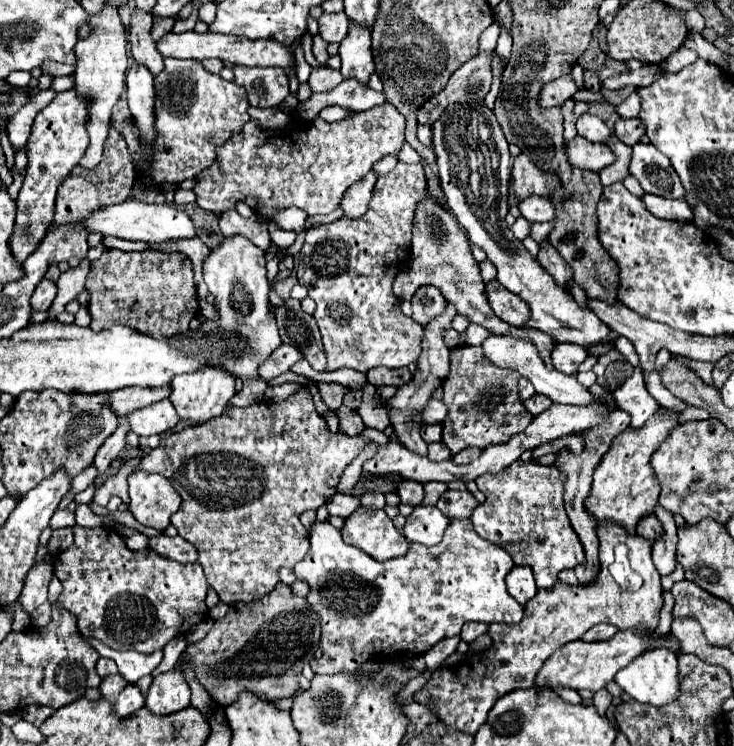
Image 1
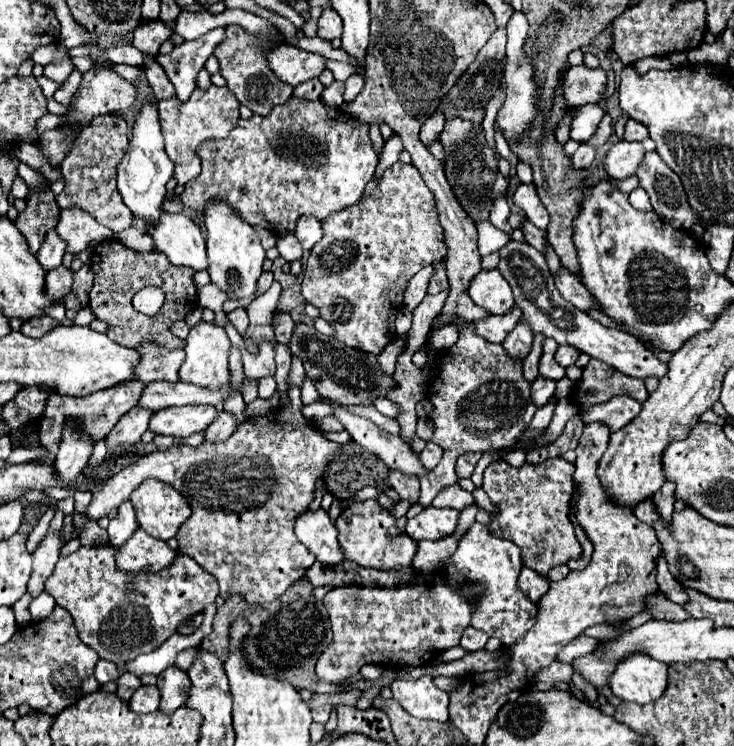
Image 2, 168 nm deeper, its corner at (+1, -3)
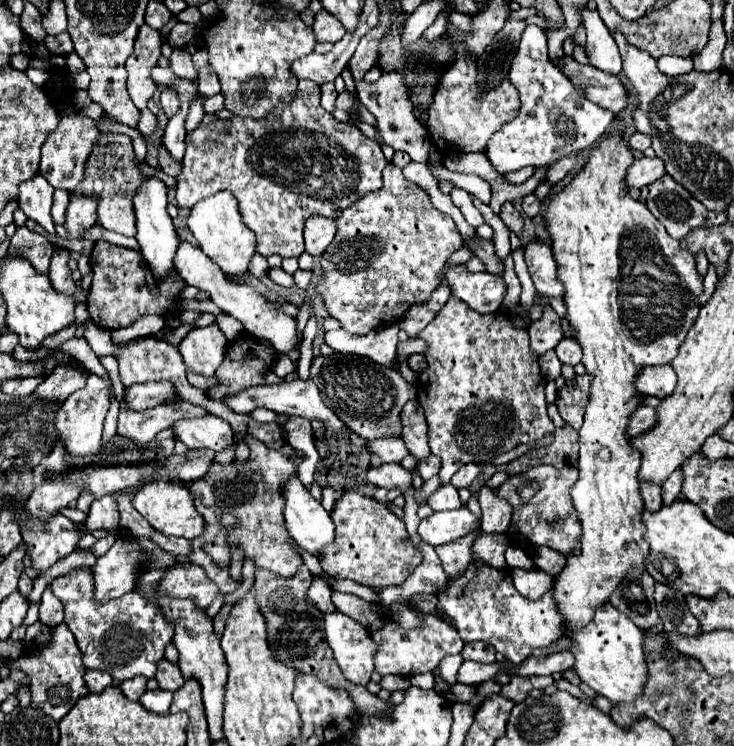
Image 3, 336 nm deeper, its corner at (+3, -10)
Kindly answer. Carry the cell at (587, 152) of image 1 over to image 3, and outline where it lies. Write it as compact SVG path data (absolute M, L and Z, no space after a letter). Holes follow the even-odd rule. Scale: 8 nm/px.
M637 157L633 161L633 165L627 169L627 177L625 177L625 183L629 187L645 187L649 183L653 183L655 179L663 177L665 175L665 169L663 169L663 161L659 157Z

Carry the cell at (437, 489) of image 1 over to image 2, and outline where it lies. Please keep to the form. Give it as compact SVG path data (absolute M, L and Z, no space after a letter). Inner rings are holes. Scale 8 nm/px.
M455 318L451 324L459 326L459 340L437 356L437 372L433 372L427 392L433 404L429 420L435 426L431 442L443 448L443 458L429 474L419 478L421 506L431 506L441 488L457 484L455 462L461 454L513 446L537 412L531 400L531 382L523 378L523 362L505 356L503 344L487 342L469 322Z

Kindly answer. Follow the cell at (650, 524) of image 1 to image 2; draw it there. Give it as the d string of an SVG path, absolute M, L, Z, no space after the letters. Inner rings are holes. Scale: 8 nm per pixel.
M643 500L641 504L637 504L637 508L635 508L635 516L637 516L641 522L649 524L649 526L653 526L653 524L659 520L657 510L653 508L653 500Z

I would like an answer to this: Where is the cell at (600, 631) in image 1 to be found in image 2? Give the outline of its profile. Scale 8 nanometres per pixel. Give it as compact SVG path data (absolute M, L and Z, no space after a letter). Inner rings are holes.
M577 636L573 638L565 648L561 648L561 652L557 654L555 660L565 662L565 664L573 664L575 658L581 658L585 654L591 654L593 648L597 646L597 638L589 638L589 636Z

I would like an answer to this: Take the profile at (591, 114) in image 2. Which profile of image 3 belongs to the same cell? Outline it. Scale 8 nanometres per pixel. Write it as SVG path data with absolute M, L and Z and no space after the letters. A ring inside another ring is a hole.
M527 25L521 33L519 49L509 69L509 81L519 91L519 113L495 131L485 151L491 165L503 175L527 165L543 167L571 151L591 147L615 117L611 111L587 101L581 91L571 87L569 79L549 61L547 37L537 25Z

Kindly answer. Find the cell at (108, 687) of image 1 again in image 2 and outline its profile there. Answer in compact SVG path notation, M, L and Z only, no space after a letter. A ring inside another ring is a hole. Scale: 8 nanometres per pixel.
M127 672L127 674L123 674L123 676L117 680L117 696L119 696L121 700L129 700L139 686L141 686L141 680L139 680L135 674Z

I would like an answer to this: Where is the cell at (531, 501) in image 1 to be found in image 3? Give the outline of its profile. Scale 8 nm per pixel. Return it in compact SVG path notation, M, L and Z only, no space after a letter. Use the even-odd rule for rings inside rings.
M539 465L533 467L529 471L525 471L525 475L513 475L509 477L503 485L499 485L497 489L493 489L493 493L501 499L505 499L511 507L513 507L513 517L511 517L511 525L515 527L515 543L521 549L533 549L533 547L551 547L563 555L569 553L577 553L579 547L579 539L581 539L581 527L575 515L575 507L571 503L571 487L575 485L577 479L577 469L575 467L553 467L553 465ZM525 485L535 487L535 495L523 503L521 499L521 491Z

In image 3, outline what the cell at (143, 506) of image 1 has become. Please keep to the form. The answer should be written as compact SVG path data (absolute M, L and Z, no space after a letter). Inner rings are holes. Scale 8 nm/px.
M151 481L145 487L141 487L137 491L137 495L133 497L133 507L143 515L143 519L149 521L149 525L153 529L157 529L159 533L167 535L167 537L185 537L185 539L195 539L197 535L203 533L203 519L201 515L195 511L193 505L193 495L189 493L189 489L185 485L179 483L171 483L171 481Z

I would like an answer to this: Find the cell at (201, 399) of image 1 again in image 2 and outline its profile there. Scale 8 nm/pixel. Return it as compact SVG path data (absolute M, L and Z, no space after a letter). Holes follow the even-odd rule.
M199 322L195 328L191 328L189 336L185 338L187 358L179 370L181 380L195 384L195 386L209 388L209 390L217 390L217 388L229 384L229 378L231 378L229 376L229 362L227 362L229 348L231 348L231 342L221 326L209 324L209 322Z

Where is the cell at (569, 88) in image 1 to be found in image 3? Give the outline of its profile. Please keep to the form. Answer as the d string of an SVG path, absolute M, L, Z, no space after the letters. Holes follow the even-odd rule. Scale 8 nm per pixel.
M565 57L563 73L575 89L583 91L583 95L599 107L615 115L625 109L627 91L615 75L607 75L605 71L595 69L593 65L581 65L573 57Z

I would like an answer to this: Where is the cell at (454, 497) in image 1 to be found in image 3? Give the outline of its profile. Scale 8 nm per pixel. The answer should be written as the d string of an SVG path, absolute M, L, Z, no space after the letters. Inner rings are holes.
M441 485L427 501L427 505L433 511L447 511L447 509L461 509L463 503L459 499L459 493L453 485Z

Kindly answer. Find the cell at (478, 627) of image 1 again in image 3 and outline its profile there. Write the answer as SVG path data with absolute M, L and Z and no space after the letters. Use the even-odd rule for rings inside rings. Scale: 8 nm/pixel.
M483 641L465 643L461 655L463 655L463 659L471 659L477 663L495 663L495 649Z

